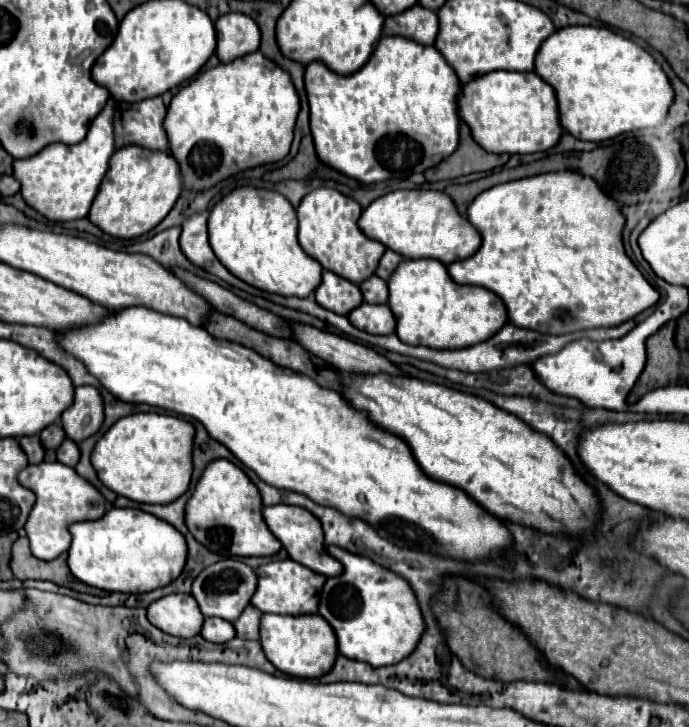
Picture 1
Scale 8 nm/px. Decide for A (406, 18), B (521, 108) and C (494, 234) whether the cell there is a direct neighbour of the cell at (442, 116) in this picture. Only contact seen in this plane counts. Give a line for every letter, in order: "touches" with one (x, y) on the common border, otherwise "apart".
A: touches (408, 38)
B: touches (458, 104)
C: apart

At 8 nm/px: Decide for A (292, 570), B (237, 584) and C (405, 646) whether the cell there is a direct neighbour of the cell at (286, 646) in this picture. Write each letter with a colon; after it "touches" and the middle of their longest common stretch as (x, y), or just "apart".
A: touches (289, 614)
B: apart
C: touches (332, 631)

